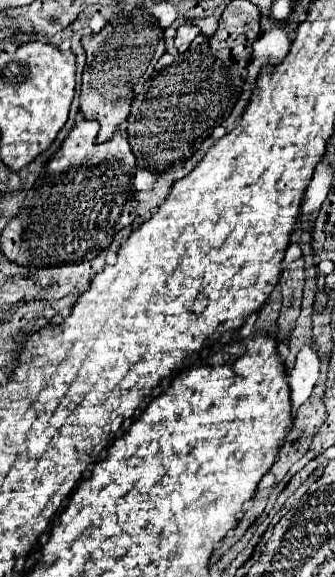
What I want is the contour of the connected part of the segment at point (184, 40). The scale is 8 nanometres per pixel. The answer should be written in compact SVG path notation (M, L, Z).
M183 25L177 29L177 35L175 35L175 47L183 47L183 45L189 45L195 37L199 35L199 29L195 25Z

